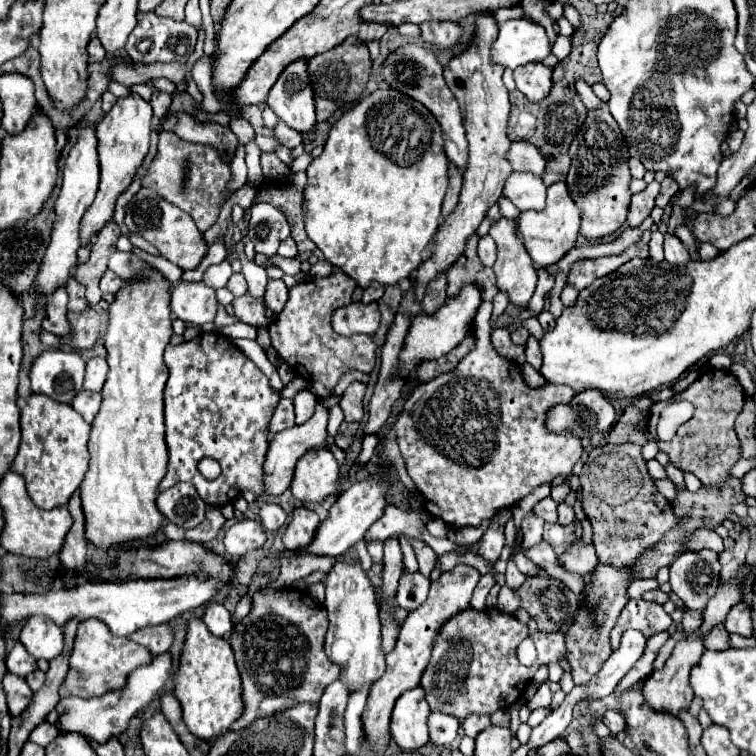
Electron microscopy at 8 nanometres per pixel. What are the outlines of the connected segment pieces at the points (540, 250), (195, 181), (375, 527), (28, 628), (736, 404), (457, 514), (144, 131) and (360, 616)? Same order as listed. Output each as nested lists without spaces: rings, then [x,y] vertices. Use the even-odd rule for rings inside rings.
[[[556,182],[548,186],[544,210],[540,212],[526,210],[518,216],[518,234],[522,236],[524,246],[532,256],[536,268],[544,268],[548,264],[558,262],[576,244],[578,232],[580,232],[580,208],[572,202],[564,182]]]
[[[160,132],[158,152],[156,152],[154,160],[150,162],[146,176],[142,178],[142,186],[154,190],[164,200],[186,210],[194,218],[196,226],[202,232],[206,232],[208,228],[214,226],[214,222],[218,218],[220,206],[226,196],[224,190],[226,190],[228,180],[230,180],[230,166],[222,160],[222,156],[214,148],[184,142],[174,132]],[[184,168],[190,170],[188,176],[184,176]]]
[[[386,506],[384,516],[368,528],[368,534],[364,536],[364,540],[366,542],[370,542],[370,540],[384,542],[392,536],[406,534],[410,540],[416,538],[416,540],[426,542],[438,556],[446,554],[448,550],[452,550],[456,546],[448,538],[434,538],[432,534],[428,534],[426,522],[428,522],[428,514],[422,508],[406,512],[406,510],[400,510],[396,506]]]
[[[32,616],[20,632],[20,642],[36,660],[54,660],[62,654],[64,632],[50,618]]]
[[[716,370],[704,372],[694,384],[690,384],[684,392],[674,394],[672,400],[690,400],[696,408],[694,416],[682,424],[676,432],[676,436],[670,442],[662,442],[656,438],[656,424],[660,410],[668,402],[656,402],[650,408],[650,418],[648,418],[648,432],[658,444],[662,452],[668,454],[670,462],[680,468],[682,472],[692,472],[696,478],[700,478],[702,484],[712,484],[712,486],[722,486],[726,478],[730,478],[730,468],[736,464],[740,458],[740,440],[734,432],[734,420],[740,414],[744,406],[744,388],[736,380],[736,376],[730,370]]]
[[[486,300],[482,302],[474,320],[476,346],[466,354],[466,358],[460,360],[454,370],[416,386],[394,426],[408,476],[414,480],[416,488],[428,502],[426,512],[430,516],[442,518],[448,526],[454,528],[478,528],[484,520],[490,520],[498,510],[512,508],[534,488],[552,482],[560,474],[570,474],[582,454],[580,440],[569,429],[566,429],[564,434],[552,434],[552,430],[546,428],[548,410],[556,404],[568,404],[568,400],[572,400],[576,392],[568,386],[552,382],[546,382],[542,388],[526,386],[520,370],[514,364],[506,366],[506,362],[510,360],[506,360],[492,348],[490,316],[492,302]]]
[[[130,94],[128,98],[120,98],[114,108],[98,122],[96,136],[98,136],[98,156],[100,156],[100,188],[96,200],[86,210],[80,222],[80,244],[88,246],[94,242],[96,234],[106,226],[114,216],[114,206],[118,196],[132,184],[144,156],[148,154],[150,146],[150,132],[152,132],[152,106],[142,100],[138,94]]]
[[[338,562],[326,578],[326,612],[330,620],[330,628],[326,634],[324,650],[330,662],[340,666],[342,682],[348,682],[350,694],[360,686],[372,686],[384,674],[384,654],[380,650],[380,618],[378,606],[374,600],[372,584],[360,564]]]

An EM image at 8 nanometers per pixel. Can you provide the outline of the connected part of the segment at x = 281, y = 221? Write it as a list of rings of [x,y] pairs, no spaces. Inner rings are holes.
[[[254,204],[248,222],[248,238],[254,242],[254,252],[274,256],[278,244],[290,236],[290,226],[284,214],[272,204]]]

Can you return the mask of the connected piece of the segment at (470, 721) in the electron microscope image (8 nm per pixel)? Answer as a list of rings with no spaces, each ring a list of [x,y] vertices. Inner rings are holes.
[[[472,714],[472,716],[464,718],[464,722],[462,722],[462,728],[464,728],[466,736],[472,736],[472,738],[474,738],[480,730],[484,730],[484,728],[488,728],[488,726],[492,726],[490,716],[482,716],[482,714]]]

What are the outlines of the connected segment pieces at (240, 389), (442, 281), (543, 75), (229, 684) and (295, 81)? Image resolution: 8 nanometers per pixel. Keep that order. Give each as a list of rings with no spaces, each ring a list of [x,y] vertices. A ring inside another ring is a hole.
[[[220,332],[198,334],[194,340],[180,346],[168,344],[164,362],[170,370],[164,390],[164,440],[168,444],[168,472],[158,490],[168,490],[176,482],[188,482],[196,486],[200,498],[210,506],[230,504],[244,492],[252,492],[258,498],[264,496],[262,464],[268,452],[268,424],[274,414],[274,406],[280,400],[280,394],[270,388],[268,378],[258,370],[258,366]],[[206,456],[214,458],[222,468],[222,474],[216,480],[204,480],[198,472],[198,462]]]
[[[442,274],[428,284],[426,296],[422,300],[422,308],[424,312],[434,312],[444,300],[446,300],[446,276]]]
[[[528,64],[514,70],[516,88],[530,100],[540,102],[550,94],[552,88],[552,70],[544,64]]]
[[[190,618],[186,624],[186,640],[180,654],[178,672],[174,676],[174,696],[182,704],[188,730],[202,740],[224,734],[244,710],[240,692],[240,674],[230,642],[216,638],[200,618]]]
[[[306,60],[292,62],[272,86],[266,104],[296,132],[308,132],[316,124],[314,96],[306,72]]]

